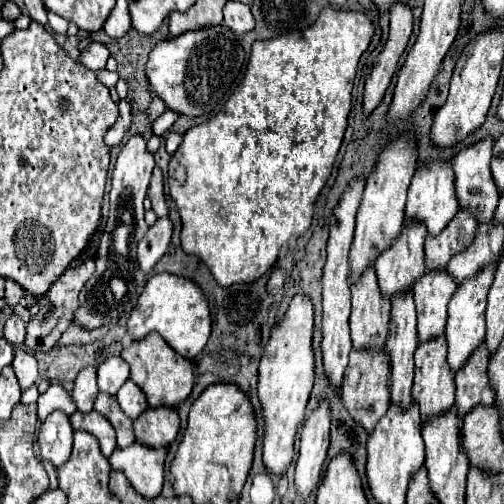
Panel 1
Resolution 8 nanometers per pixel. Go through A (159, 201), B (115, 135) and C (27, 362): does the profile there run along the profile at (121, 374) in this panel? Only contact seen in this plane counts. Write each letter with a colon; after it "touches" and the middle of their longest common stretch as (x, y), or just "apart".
A: apart
B: apart
C: apart

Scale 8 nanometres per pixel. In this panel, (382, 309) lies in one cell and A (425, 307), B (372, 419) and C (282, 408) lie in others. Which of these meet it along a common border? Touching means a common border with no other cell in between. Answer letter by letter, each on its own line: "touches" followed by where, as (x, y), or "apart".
A: apart
B: touches (368, 349)
C: apart

